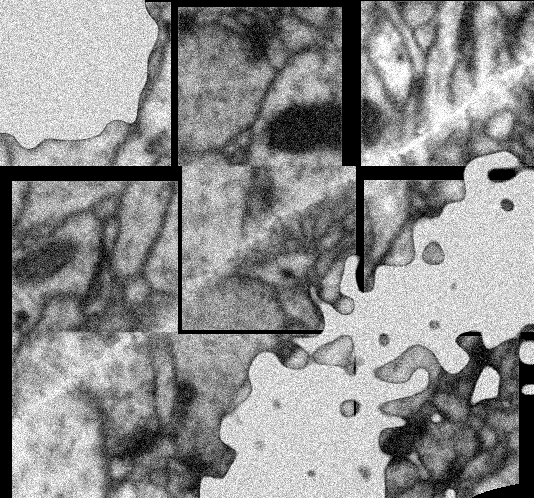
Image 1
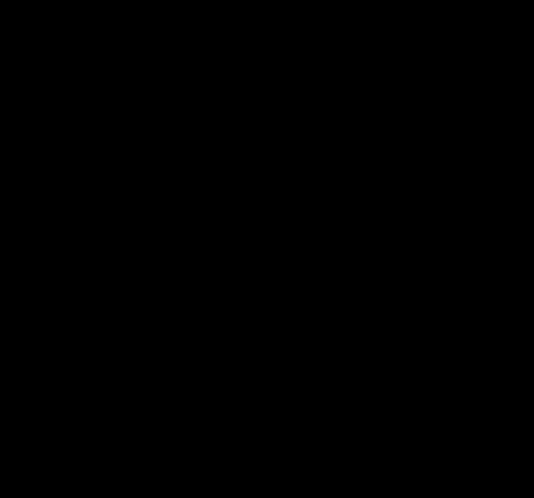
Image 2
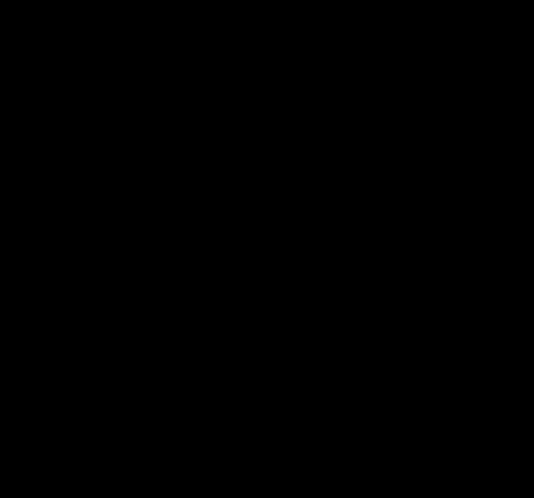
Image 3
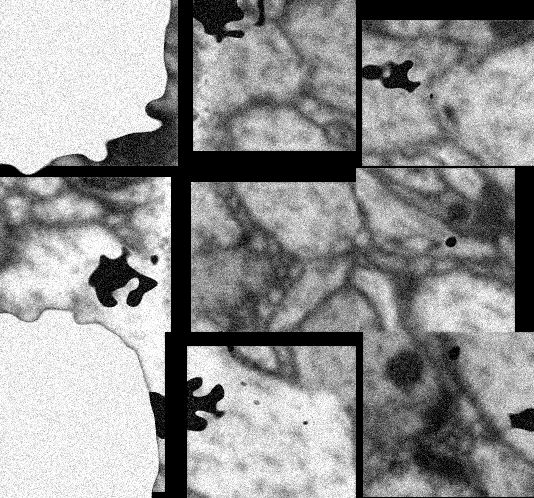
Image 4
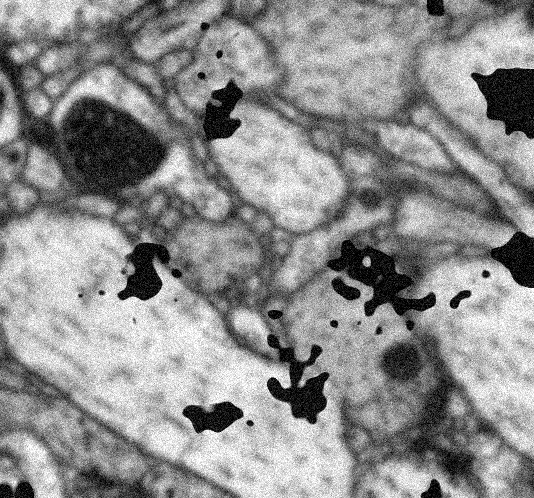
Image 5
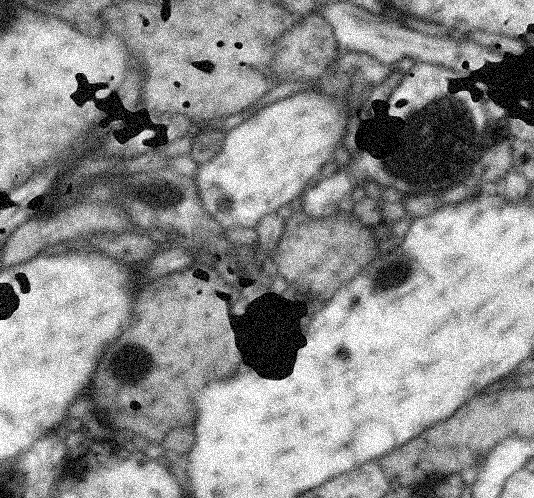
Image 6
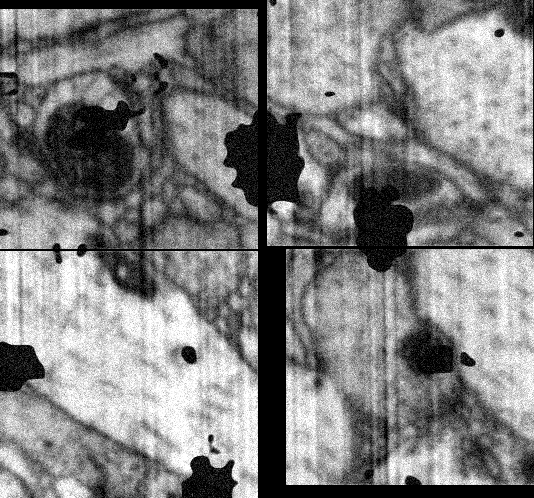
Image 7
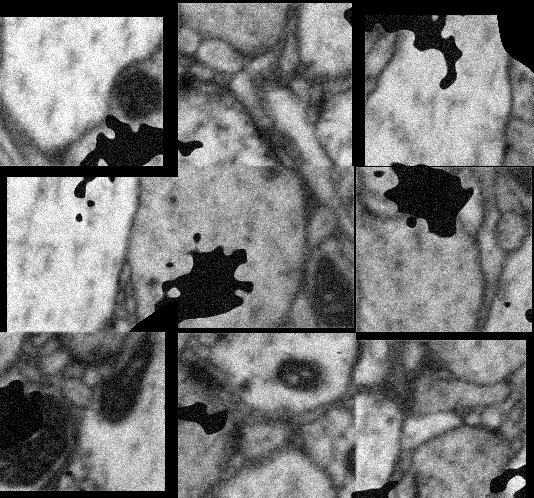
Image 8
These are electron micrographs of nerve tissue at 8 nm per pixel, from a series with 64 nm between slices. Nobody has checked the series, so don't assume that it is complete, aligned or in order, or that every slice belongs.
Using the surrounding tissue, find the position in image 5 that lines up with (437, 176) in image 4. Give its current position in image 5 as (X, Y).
(458, 165)

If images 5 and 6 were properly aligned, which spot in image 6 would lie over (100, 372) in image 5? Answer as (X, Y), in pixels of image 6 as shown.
(433, 372)

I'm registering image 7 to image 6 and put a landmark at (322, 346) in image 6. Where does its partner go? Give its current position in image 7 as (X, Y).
(201, 347)

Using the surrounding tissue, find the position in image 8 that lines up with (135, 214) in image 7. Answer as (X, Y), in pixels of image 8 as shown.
(75, 371)

